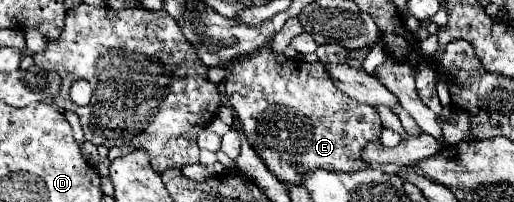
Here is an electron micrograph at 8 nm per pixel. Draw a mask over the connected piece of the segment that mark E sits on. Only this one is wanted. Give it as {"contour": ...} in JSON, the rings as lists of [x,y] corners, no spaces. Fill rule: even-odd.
{"contour":[[[268,46],[260,48],[258,52],[234,60],[230,66],[230,74],[224,84],[228,104],[236,110],[236,116],[242,127],[256,128],[256,152],[268,166],[272,174],[276,174],[282,182],[296,182],[298,176],[292,168],[292,164],[300,164],[304,170],[340,170],[340,172],[356,172],[366,168],[366,164],[360,160],[362,148],[380,138],[382,124],[378,110],[372,106],[362,106],[360,102],[354,102],[352,98],[346,98],[336,86],[330,74],[326,74],[326,68],[320,62],[304,62],[304,60],[288,60],[282,54],[274,54]]]}

